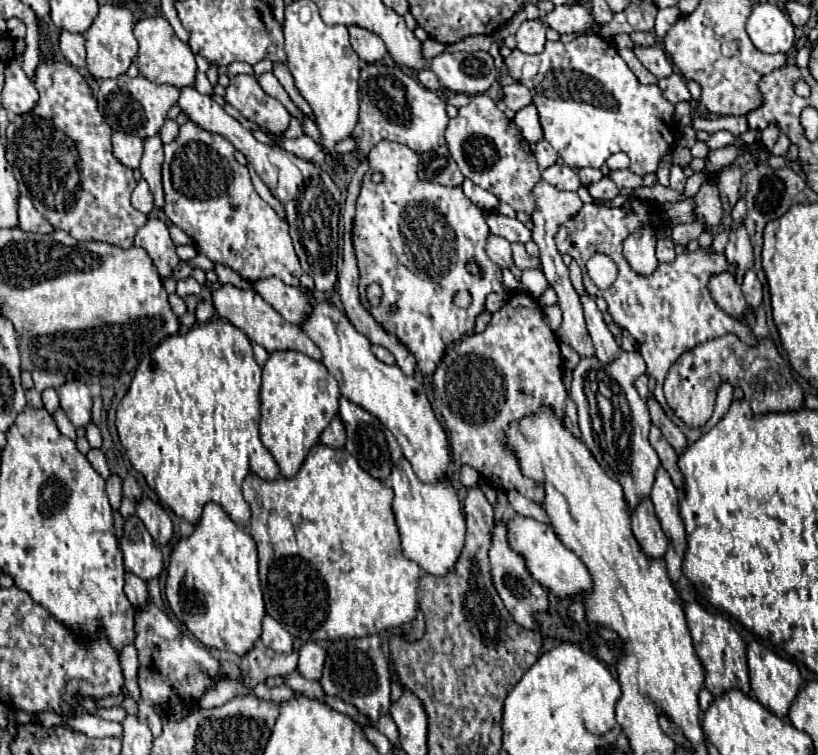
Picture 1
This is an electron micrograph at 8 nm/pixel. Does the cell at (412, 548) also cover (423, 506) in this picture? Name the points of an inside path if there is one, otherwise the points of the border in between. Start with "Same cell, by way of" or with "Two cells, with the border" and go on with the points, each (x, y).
Same cell, by way of (421, 526)

